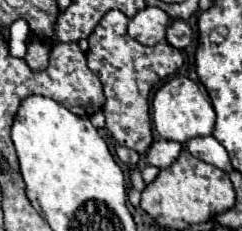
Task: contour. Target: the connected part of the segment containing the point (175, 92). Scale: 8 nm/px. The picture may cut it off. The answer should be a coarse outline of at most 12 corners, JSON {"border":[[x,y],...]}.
{"border":[[175,76],[153,96],[161,138],[209,136],[215,110],[199,86]]}

